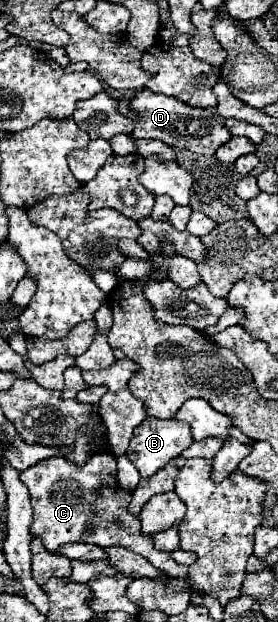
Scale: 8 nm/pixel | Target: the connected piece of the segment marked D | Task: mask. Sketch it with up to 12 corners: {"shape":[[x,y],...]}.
{"shape":[[147,89],[131,97],[135,139],[201,155],[231,139],[211,109]]}

